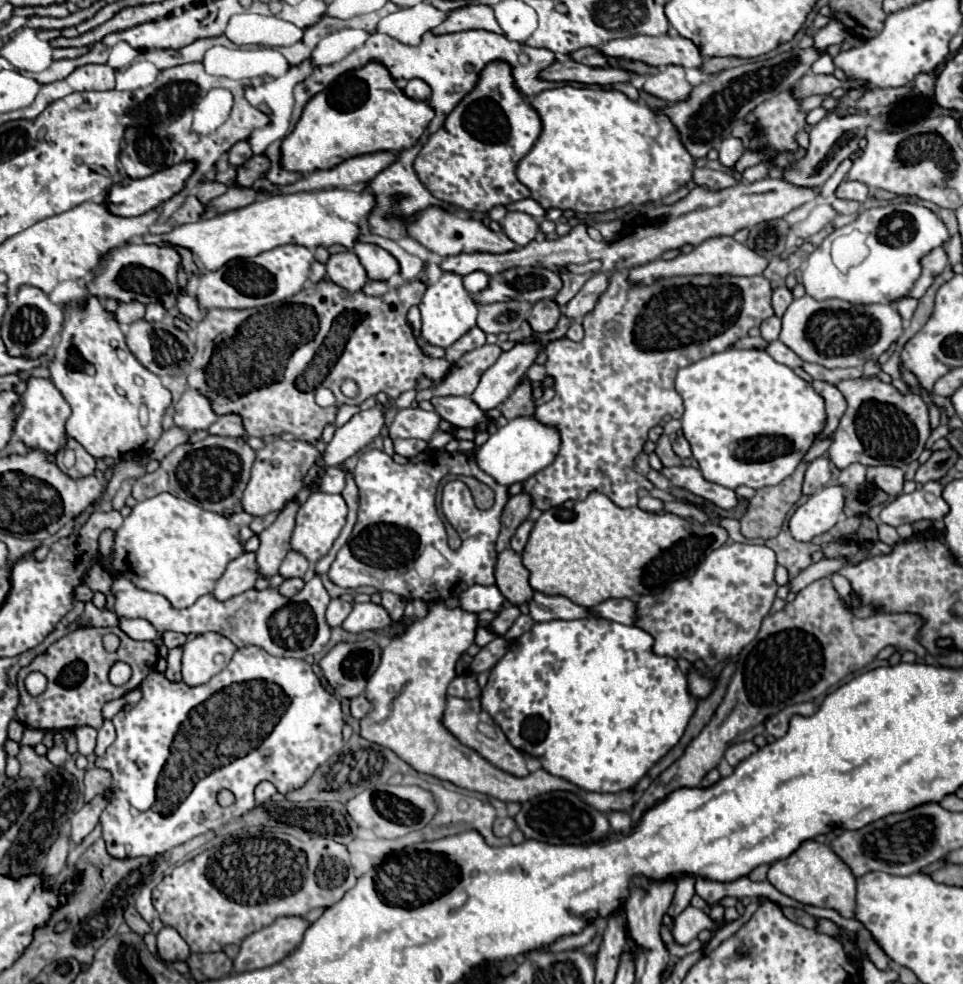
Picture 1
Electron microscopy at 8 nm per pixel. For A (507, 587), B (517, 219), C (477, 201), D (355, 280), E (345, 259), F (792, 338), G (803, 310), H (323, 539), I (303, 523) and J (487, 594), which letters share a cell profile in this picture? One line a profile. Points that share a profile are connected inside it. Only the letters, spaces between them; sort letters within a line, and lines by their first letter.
A
B
C
D E
F G
H I
J

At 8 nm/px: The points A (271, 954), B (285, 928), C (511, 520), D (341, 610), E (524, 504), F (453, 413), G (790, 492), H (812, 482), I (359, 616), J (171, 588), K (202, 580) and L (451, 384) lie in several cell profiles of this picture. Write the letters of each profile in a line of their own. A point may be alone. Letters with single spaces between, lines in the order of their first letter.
A B
C E
D
F
G
H
I
J K
L

